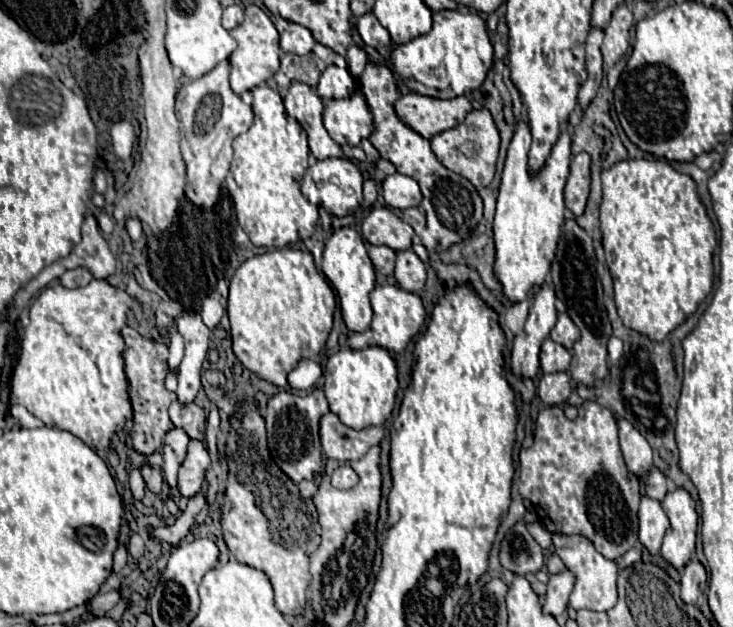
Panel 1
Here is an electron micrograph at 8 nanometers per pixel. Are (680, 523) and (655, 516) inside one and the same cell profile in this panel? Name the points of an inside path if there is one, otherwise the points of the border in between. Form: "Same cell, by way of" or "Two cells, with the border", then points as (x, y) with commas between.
Two cells, with the border (660, 553), (665, 532), (668, 530), (668, 527), (670, 527), (670, 520), (669, 518), (667, 518), (667, 513), (663, 508), (662, 501)

